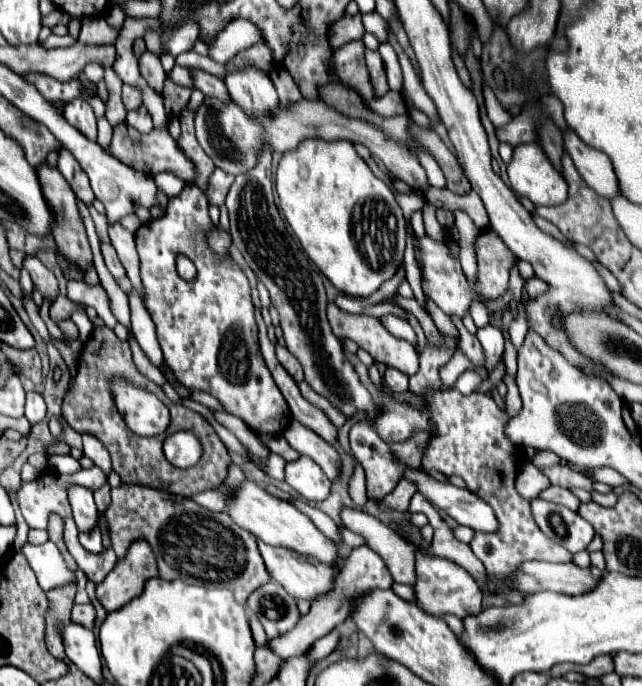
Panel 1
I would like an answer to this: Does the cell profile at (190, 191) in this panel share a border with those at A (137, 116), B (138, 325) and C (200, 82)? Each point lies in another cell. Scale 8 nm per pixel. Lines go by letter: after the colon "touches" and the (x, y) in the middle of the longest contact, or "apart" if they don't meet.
A: apart
B: touches (155, 329)
C: apart

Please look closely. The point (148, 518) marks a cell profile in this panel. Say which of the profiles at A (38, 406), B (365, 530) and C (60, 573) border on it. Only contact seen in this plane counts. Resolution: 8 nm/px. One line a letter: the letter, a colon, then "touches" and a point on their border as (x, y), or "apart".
A: apart
B: apart
C: apart

